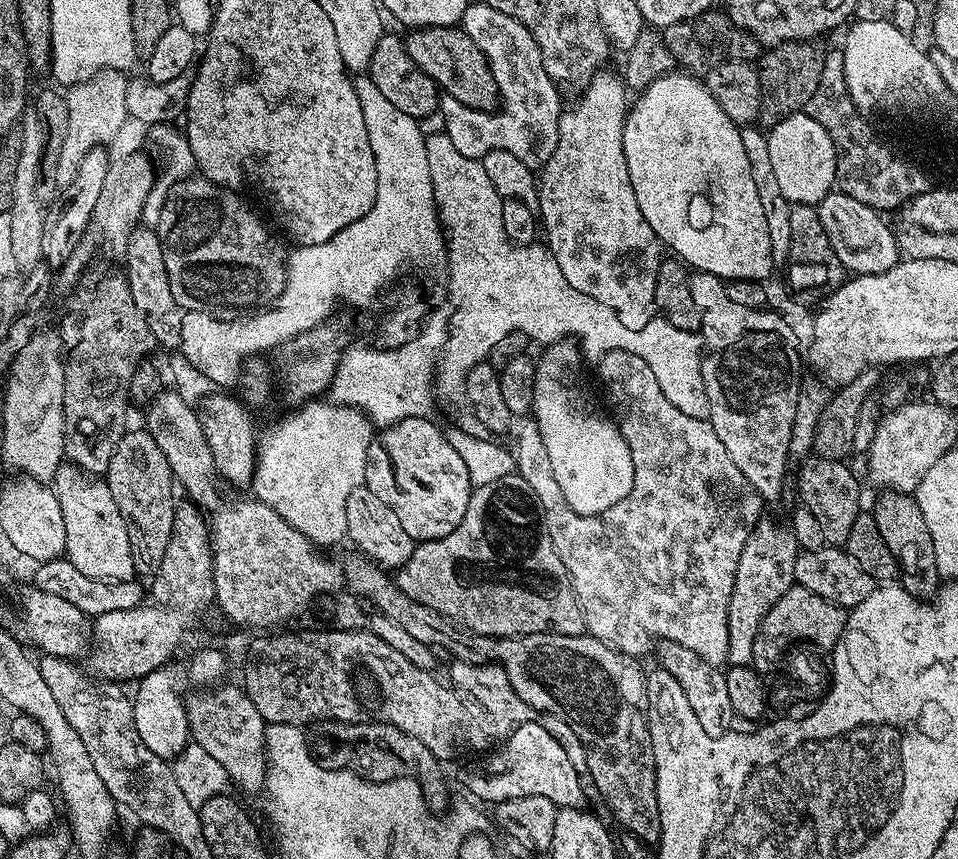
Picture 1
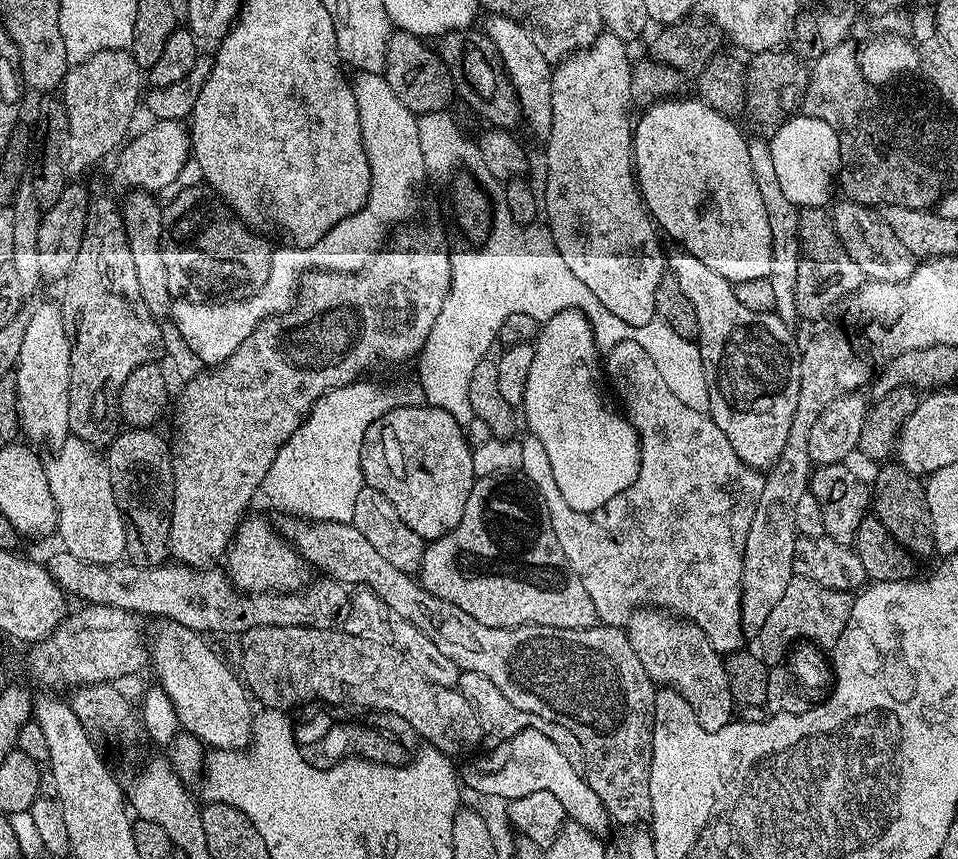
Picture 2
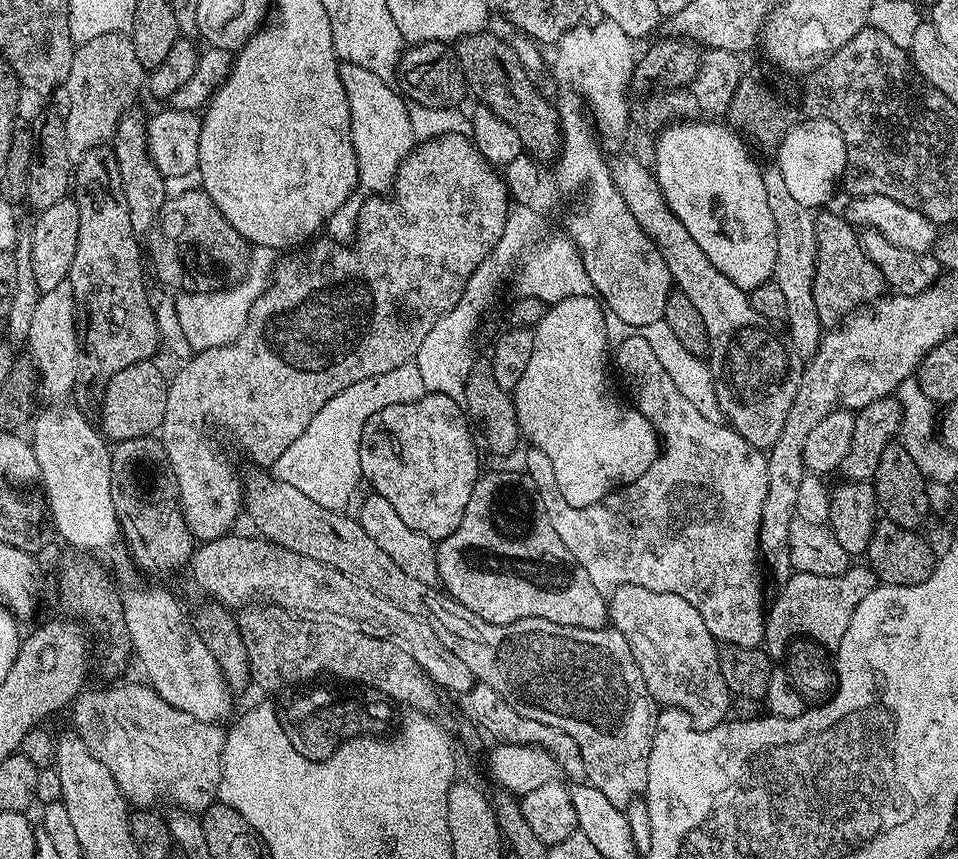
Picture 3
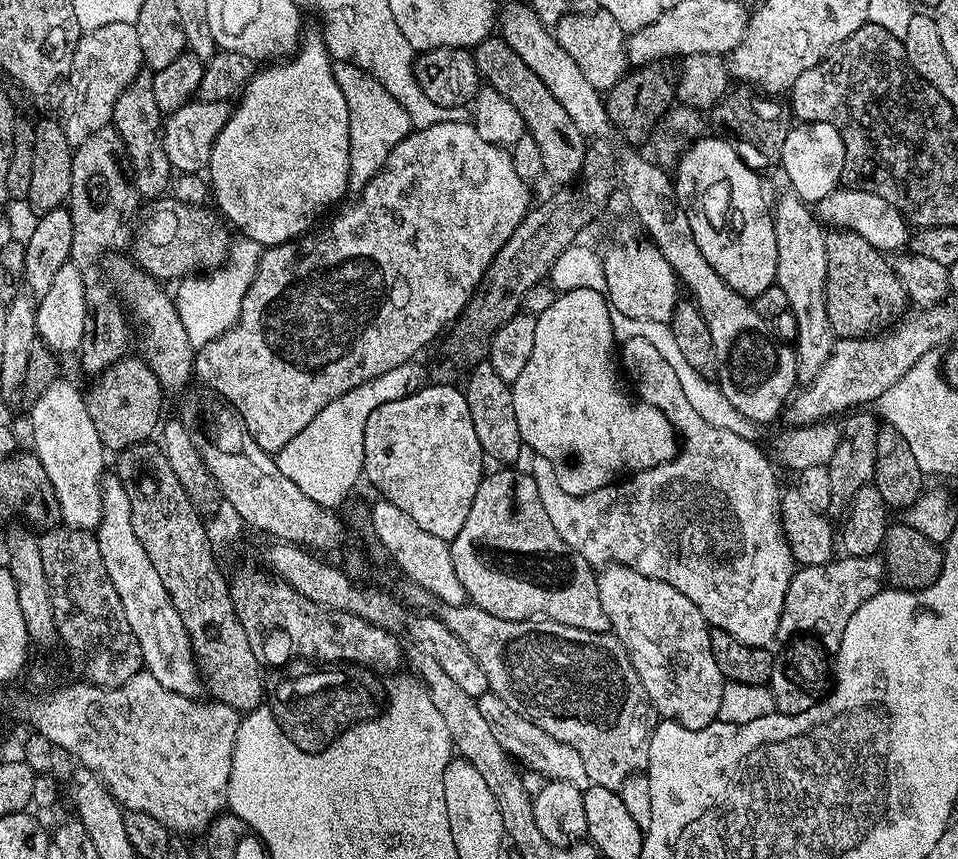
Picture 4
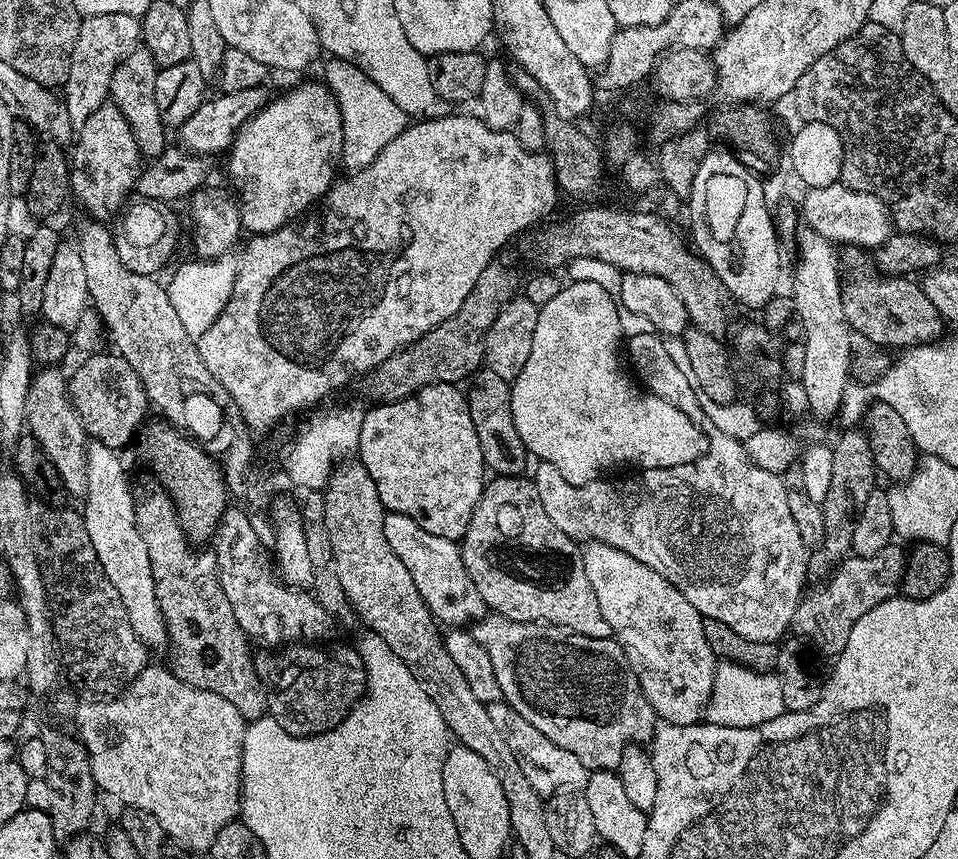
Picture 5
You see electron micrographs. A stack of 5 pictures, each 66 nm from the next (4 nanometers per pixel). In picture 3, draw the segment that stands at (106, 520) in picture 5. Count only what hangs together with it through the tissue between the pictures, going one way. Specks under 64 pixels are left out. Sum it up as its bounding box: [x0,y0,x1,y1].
[123,588,233,722]

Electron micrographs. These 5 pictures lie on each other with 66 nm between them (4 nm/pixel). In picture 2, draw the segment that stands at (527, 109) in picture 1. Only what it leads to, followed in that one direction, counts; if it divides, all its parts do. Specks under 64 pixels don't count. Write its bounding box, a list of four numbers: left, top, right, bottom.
[482,14,553,138]

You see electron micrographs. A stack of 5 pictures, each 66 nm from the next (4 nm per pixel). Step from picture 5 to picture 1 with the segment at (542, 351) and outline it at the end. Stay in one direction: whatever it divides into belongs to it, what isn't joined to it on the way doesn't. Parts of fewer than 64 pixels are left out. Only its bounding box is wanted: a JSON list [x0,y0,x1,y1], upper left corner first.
[532,340,628,515]

